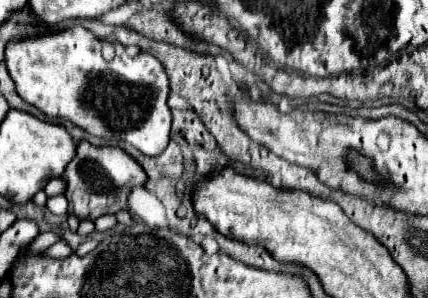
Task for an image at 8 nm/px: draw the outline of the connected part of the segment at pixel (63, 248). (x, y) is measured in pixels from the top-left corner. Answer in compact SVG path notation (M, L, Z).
M59 240L49 250L45 250L45 256L55 256L55 258L67 258L71 254L73 254L73 250L71 250L71 246L65 240Z

